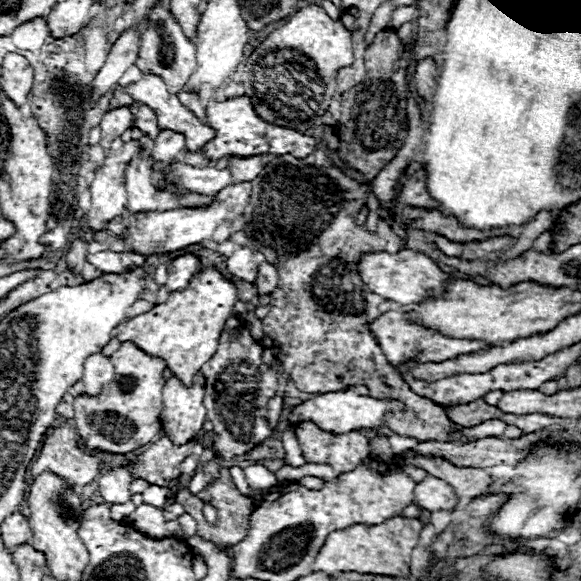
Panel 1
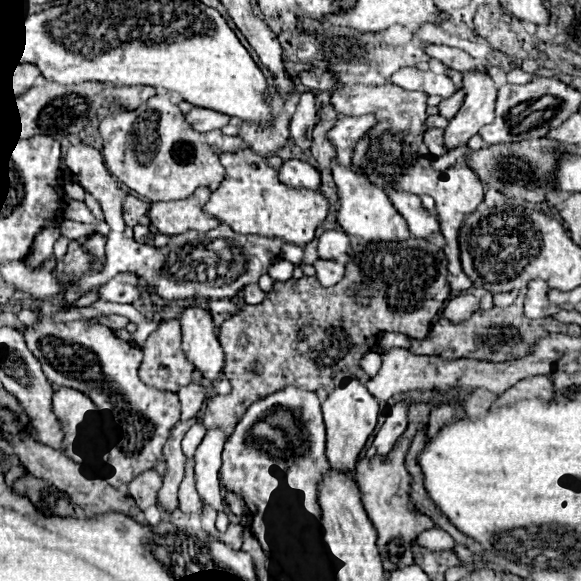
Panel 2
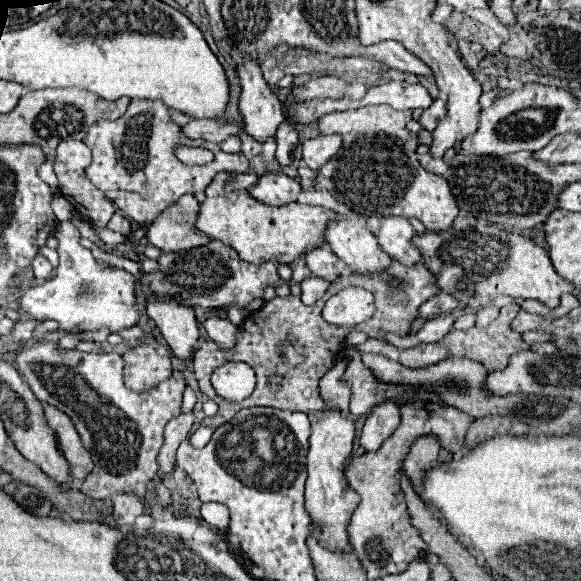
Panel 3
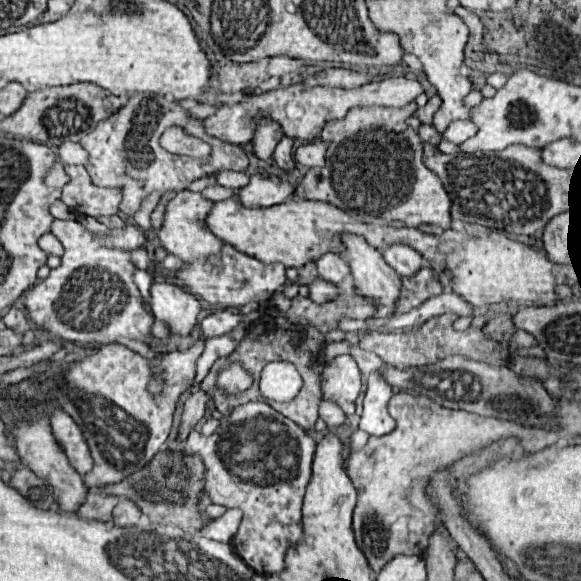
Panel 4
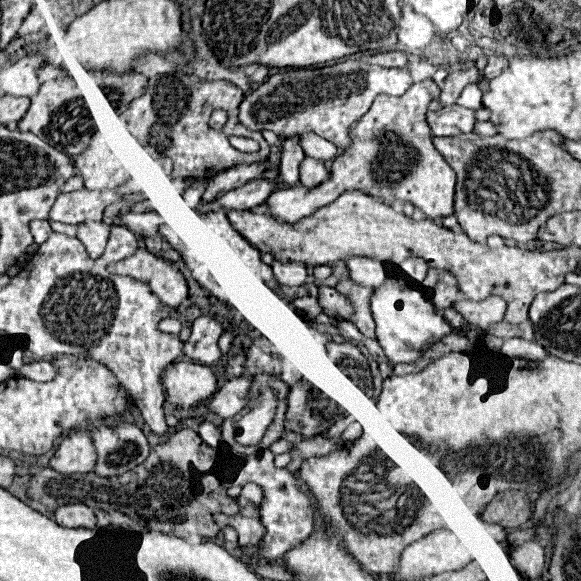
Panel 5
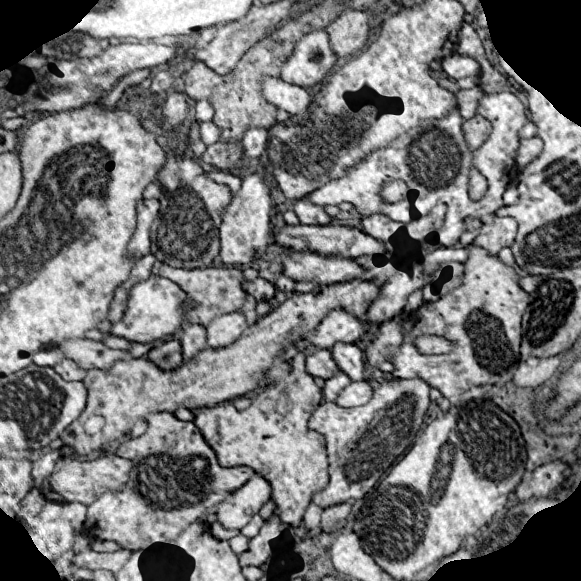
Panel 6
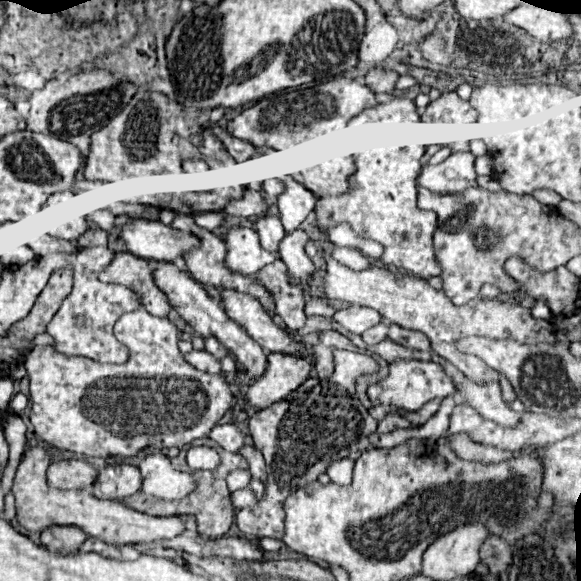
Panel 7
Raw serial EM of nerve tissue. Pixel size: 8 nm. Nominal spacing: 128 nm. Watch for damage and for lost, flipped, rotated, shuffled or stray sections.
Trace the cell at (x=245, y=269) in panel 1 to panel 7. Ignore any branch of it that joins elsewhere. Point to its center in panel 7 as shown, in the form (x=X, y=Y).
(x=357, y=319)

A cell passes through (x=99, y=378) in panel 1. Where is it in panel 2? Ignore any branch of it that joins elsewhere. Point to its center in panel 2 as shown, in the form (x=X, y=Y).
(x=202, y=121)

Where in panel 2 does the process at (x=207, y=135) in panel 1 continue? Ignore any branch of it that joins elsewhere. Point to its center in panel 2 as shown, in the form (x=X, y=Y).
(x=480, y=91)

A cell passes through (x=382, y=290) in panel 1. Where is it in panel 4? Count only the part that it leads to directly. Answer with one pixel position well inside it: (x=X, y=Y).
(x=329, y=551)

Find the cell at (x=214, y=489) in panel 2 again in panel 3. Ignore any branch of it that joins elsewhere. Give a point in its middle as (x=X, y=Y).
(x=202, y=437)

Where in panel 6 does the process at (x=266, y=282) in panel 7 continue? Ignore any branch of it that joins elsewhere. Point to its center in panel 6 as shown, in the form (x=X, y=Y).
(x=259, y=288)

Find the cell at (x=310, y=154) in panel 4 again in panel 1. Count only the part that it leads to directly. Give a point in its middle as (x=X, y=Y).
(x=138, y=178)

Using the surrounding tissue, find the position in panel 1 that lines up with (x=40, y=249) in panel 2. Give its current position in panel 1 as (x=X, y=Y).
(x=191, y=544)

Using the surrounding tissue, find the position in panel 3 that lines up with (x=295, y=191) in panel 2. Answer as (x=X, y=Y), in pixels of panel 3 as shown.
(x=277, y=208)

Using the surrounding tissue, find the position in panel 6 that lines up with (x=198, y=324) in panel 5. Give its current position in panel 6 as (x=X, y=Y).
(x=330, y=217)

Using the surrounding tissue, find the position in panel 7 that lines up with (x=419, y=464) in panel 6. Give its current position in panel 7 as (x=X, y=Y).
(x=272, y=74)

